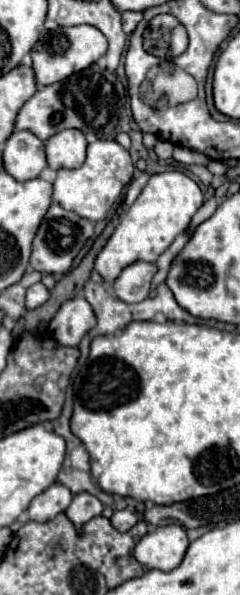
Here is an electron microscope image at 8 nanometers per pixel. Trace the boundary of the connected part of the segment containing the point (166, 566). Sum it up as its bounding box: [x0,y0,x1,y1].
[134,526,188,570]

